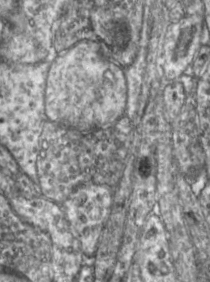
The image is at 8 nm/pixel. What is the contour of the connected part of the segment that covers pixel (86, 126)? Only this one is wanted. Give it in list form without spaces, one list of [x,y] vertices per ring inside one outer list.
[[[81,40],[51,63],[45,89],[45,115],[49,121],[80,132],[106,128],[125,115],[126,101],[124,69],[105,58],[97,42]]]

